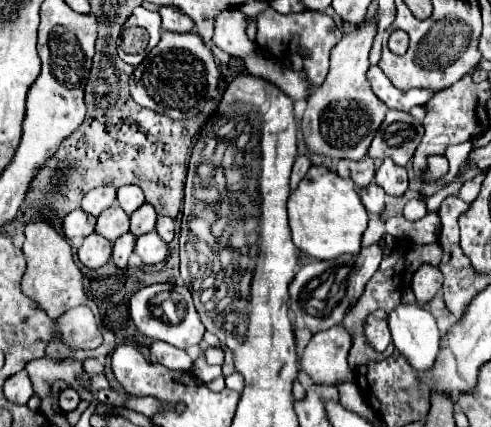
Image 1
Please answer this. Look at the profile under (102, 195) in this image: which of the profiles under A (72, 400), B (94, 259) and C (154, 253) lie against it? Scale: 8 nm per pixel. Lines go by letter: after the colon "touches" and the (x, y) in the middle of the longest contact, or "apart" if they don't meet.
A: apart
B: apart
C: apart

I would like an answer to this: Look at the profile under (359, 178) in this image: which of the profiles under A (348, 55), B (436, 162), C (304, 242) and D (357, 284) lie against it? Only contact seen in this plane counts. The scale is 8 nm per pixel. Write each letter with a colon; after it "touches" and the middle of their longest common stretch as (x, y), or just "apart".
A: touches (351, 158)
B: apart
C: touches (345, 177)
D: apart

